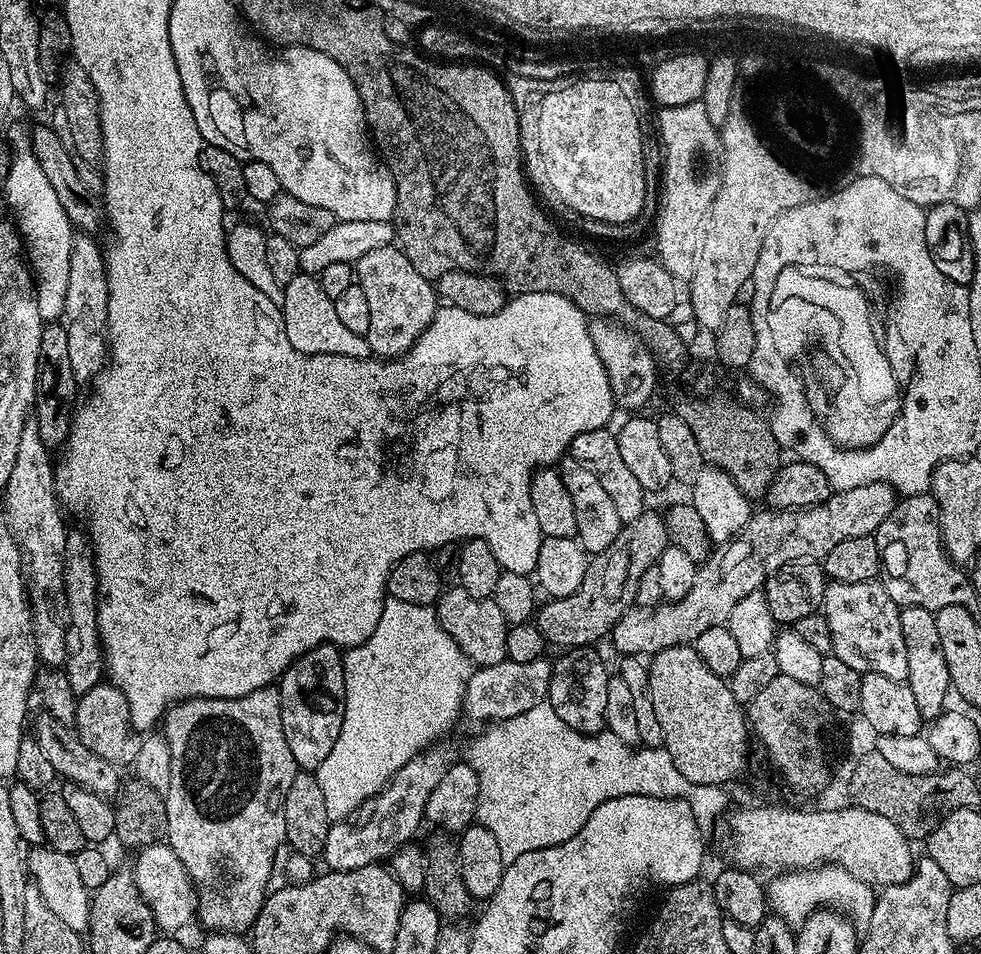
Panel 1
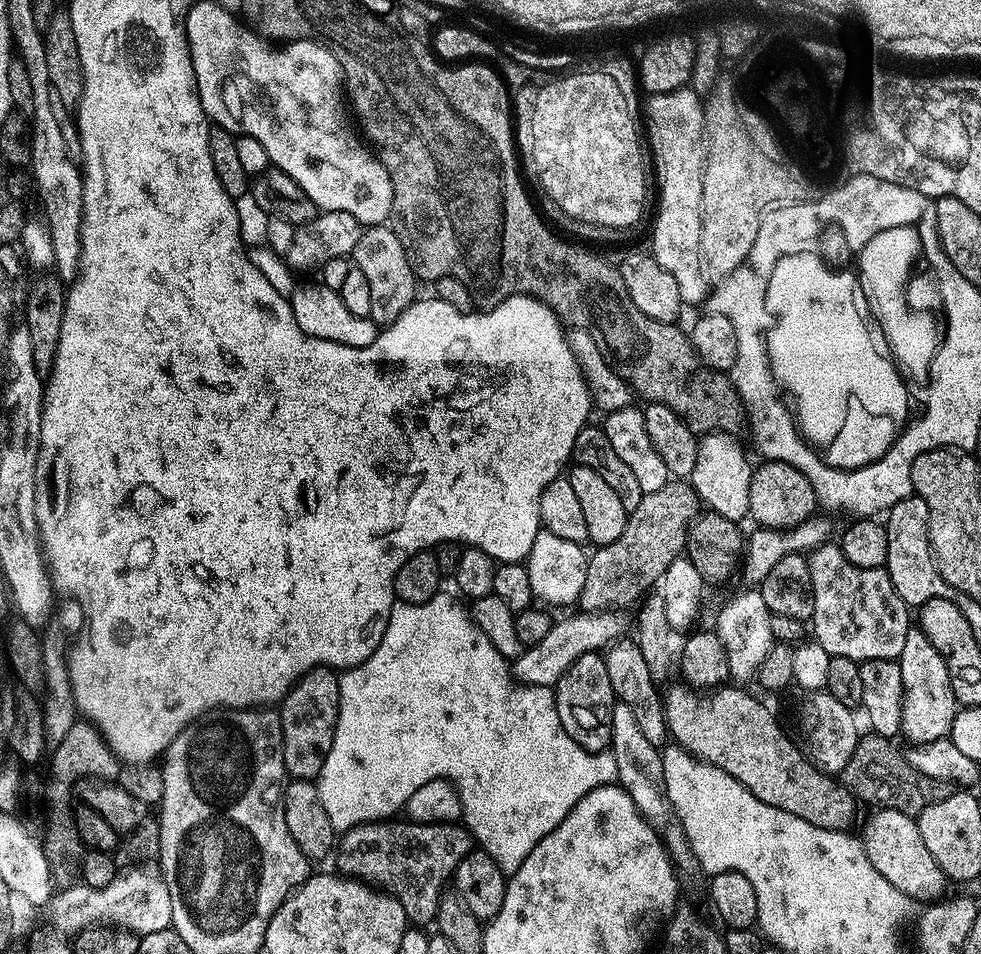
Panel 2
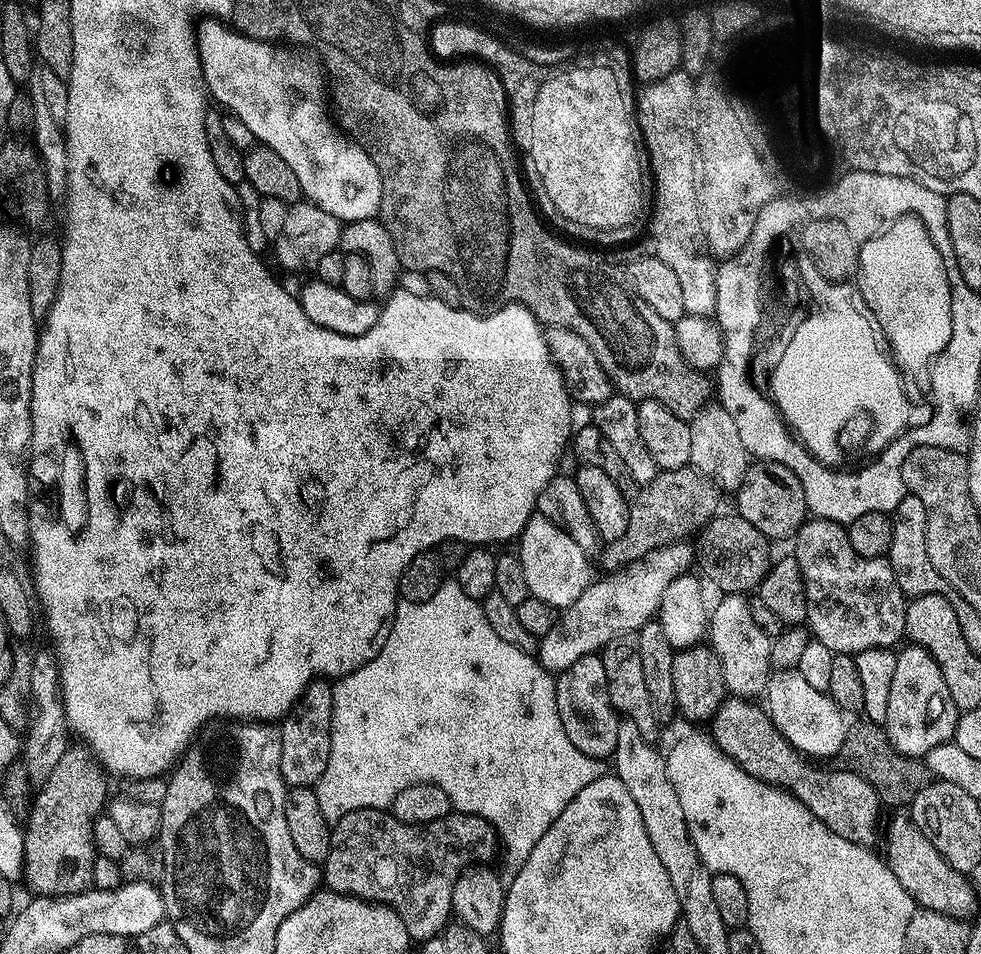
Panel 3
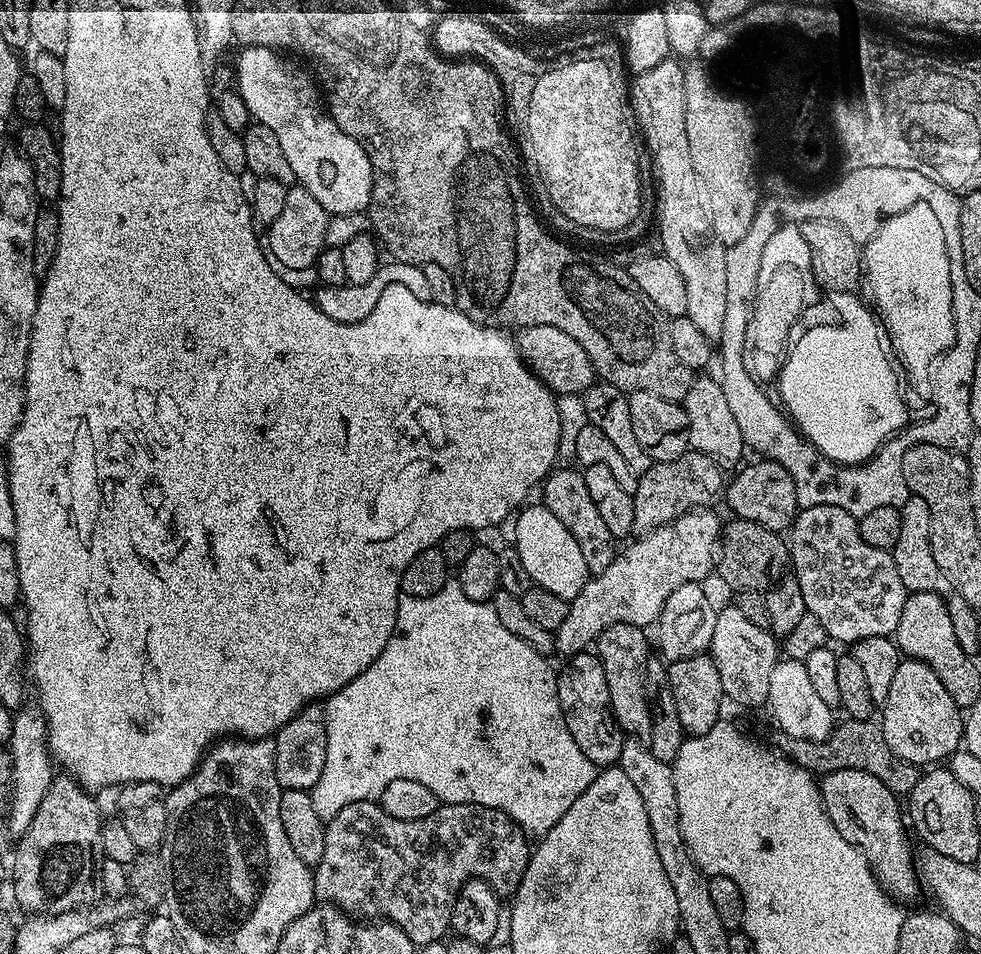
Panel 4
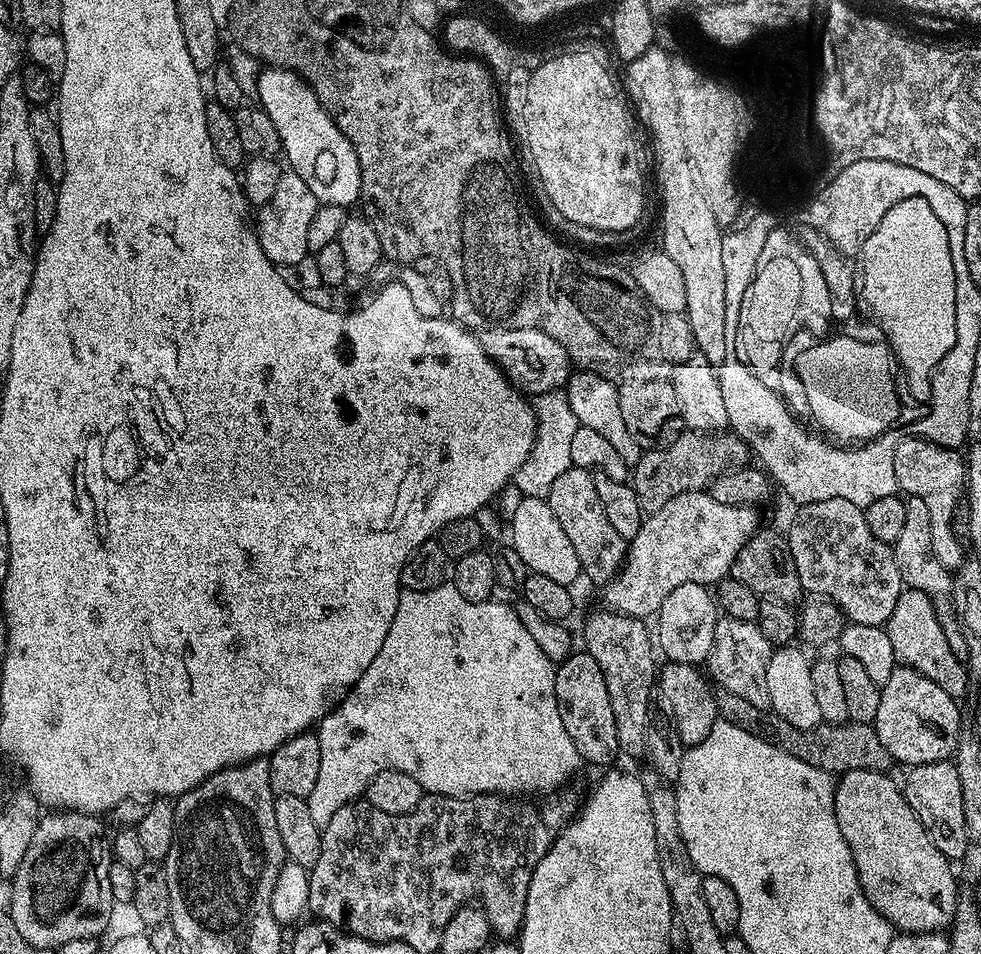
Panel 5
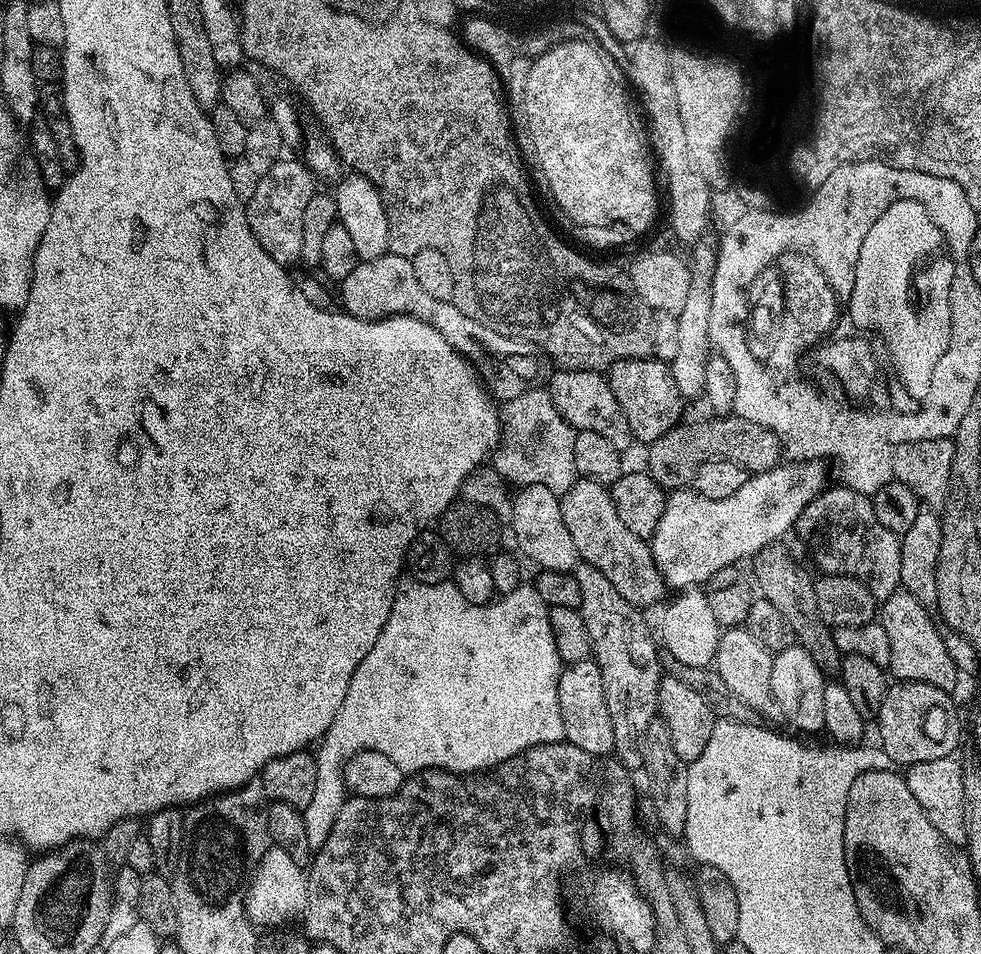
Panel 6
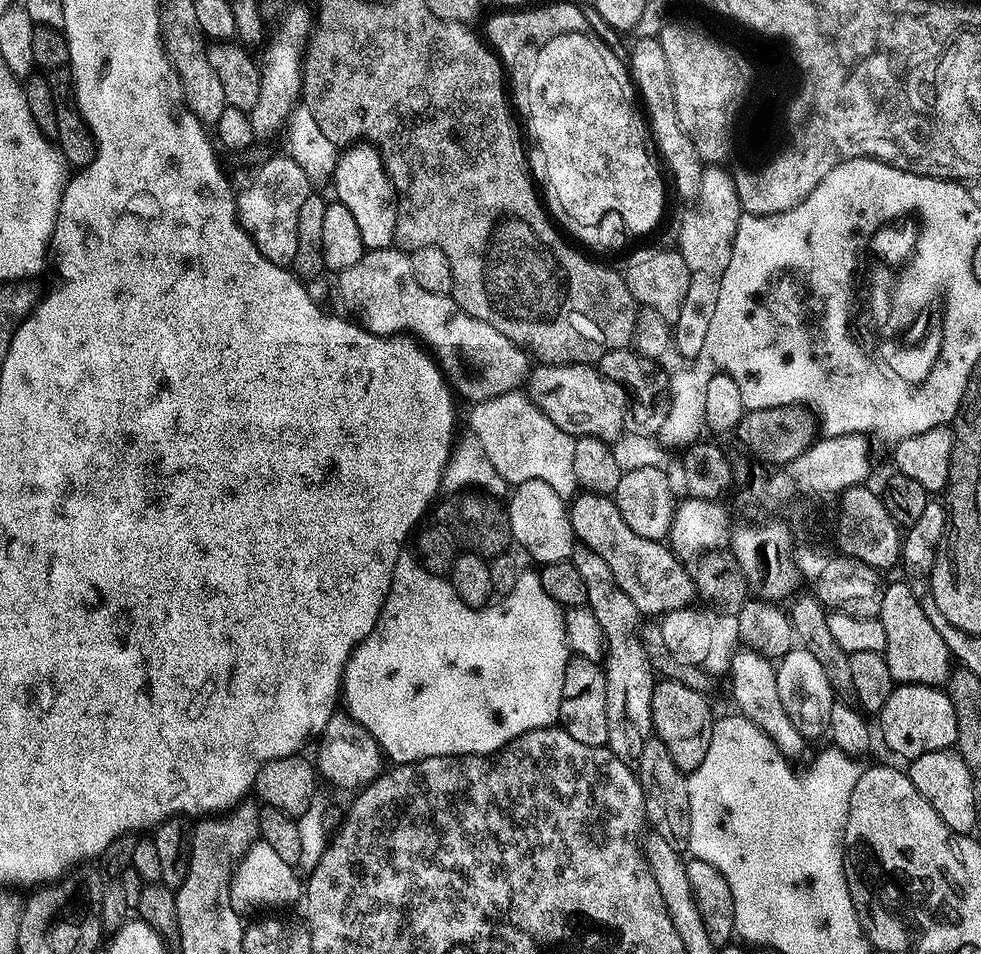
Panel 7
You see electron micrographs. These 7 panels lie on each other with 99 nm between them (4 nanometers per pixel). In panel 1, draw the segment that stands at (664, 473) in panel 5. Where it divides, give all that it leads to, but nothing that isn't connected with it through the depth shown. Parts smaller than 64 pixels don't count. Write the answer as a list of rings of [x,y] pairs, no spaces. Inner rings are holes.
[[[645,510],[638,518],[634,518],[634,522],[623,525],[618,538],[614,538],[614,542],[610,542],[610,546],[606,546],[606,550],[595,553],[589,559],[588,569],[582,578],[582,586],[578,586],[578,590],[574,590],[574,594],[558,596],[549,599],[547,601],[549,604],[541,603],[539,605],[534,616],[534,623],[540,629],[540,633],[544,635],[545,641],[549,645],[557,644],[560,650],[571,650],[595,645],[597,643],[595,640],[600,640],[603,636],[605,639],[622,614],[633,607],[642,574],[646,574],[648,568],[656,567],[657,560],[667,547],[669,547],[668,535],[664,517],[659,511]]]

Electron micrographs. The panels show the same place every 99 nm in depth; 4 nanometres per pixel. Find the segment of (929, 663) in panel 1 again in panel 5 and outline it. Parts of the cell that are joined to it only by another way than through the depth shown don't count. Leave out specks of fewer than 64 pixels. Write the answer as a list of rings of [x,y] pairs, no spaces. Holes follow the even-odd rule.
[[[898,666],[881,687],[874,727],[893,761],[901,760],[904,766],[947,760],[955,753],[962,731],[956,704],[959,703],[942,686],[930,682],[918,670]]]

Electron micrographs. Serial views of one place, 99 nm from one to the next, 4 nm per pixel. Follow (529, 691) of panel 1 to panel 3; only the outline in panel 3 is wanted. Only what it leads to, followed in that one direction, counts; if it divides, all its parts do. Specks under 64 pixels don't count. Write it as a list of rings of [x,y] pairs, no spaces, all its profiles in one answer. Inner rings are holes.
[[[672,546],[659,549],[643,562],[637,562],[616,575],[608,575],[610,577],[606,580],[593,579],[582,598],[563,609],[550,634],[539,637],[538,659],[541,667],[553,674],[565,672],[578,662],[578,658],[599,653],[610,641],[625,634],[639,632],[645,622],[659,613],[666,586],[670,586],[675,576],[681,575],[682,568],[676,565],[676,550]]]

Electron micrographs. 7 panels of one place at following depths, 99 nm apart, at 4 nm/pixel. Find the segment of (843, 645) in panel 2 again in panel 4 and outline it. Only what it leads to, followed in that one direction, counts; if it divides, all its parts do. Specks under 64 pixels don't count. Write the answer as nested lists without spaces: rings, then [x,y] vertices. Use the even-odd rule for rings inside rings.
[[[810,506],[809,508],[800,508],[797,511],[796,519],[790,525],[790,533],[792,532],[792,540],[790,539],[790,568],[794,573],[798,586],[802,590],[802,598],[807,615],[818,618],[818,622],[822,622],[822,626],[826,630],[829,641],[841,640],[845,646],[851,646],[862,638],[878,638],[879,636],[892,636],[898,626],[898,618],[902,618],[902,606],[906,602],[909,589],[902,586],[902,578],[898,578],[898,566],[894,566],[894,558],[891,551],[887,548],[879,548],[878,546],[870,546],[870,542],[866,542],[860,533],[860,521],[857,517],[851,516],[846,510],[842,510],[838,506]]]

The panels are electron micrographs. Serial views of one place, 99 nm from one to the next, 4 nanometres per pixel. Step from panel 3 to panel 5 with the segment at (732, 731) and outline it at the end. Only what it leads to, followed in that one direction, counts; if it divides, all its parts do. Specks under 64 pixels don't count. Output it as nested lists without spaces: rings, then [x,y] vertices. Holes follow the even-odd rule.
[[[850,770],[836,780],[838,830],[842,830],[842,838],[846,838],[846,846],[850,846],[854,866],[858,870],[858,882],[870,906],[874,906],[874,910],[878,910],[878,914],[886,918],[893,929],[901,933],[943,933],[958,915],[956,876],[952,873],[953,861],[947,860],[942,850],[934,846],[918,814],[914,814],[914,810],[906,802],[901,785],[897,781],[895,784],[890,777],[891,775],[882,772]]]

